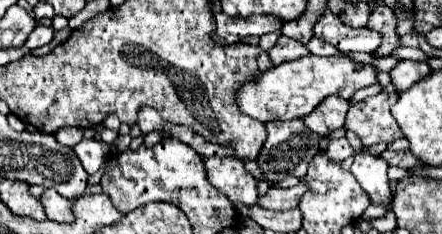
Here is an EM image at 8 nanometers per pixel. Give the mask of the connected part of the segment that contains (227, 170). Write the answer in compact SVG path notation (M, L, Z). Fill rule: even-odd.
M211 157L203 159L207 169L207 179L225 193L235 205L255 205L257 195L257 181L251 173L245 171L243 161L237 157Z

